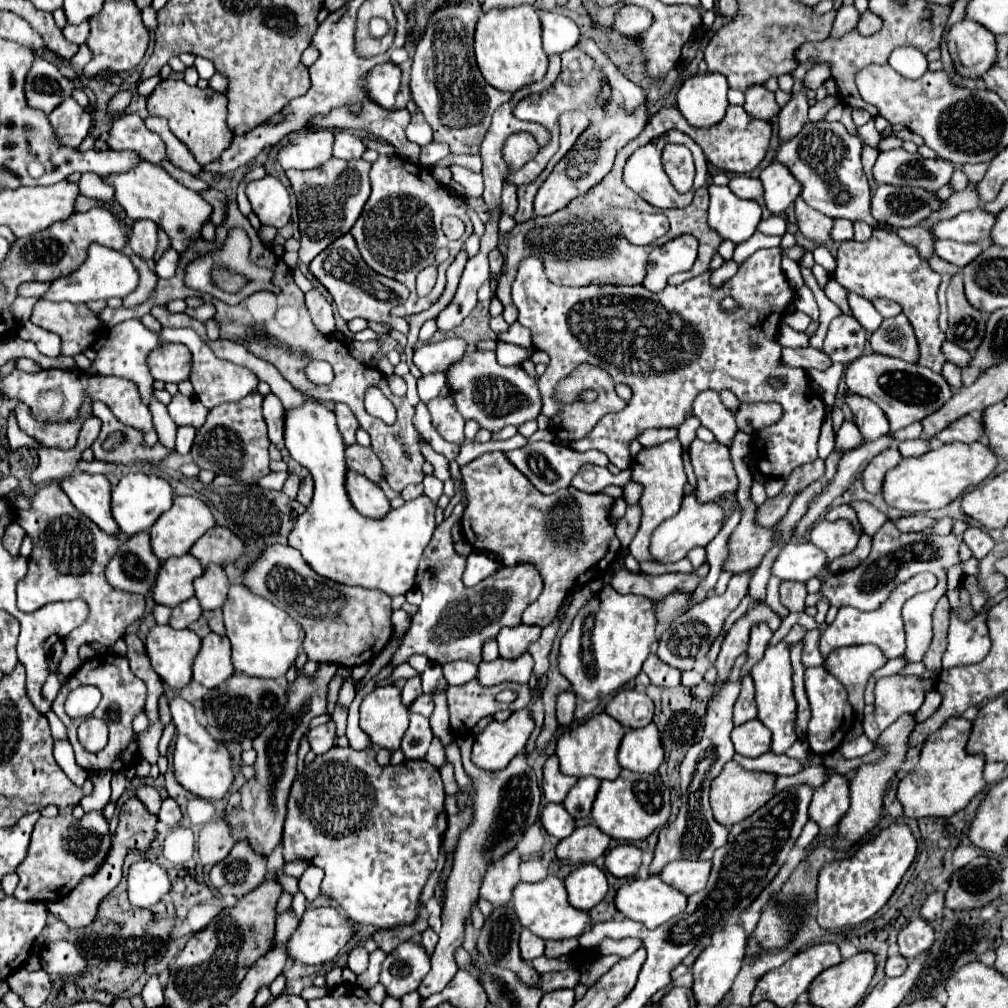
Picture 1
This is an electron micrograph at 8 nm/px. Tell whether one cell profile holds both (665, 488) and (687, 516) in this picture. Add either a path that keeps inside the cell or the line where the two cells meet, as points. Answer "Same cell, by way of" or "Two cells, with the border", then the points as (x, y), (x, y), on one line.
Two cells, with the border (655, 562), (654, 556), (649, 550), (652, 533), (666, 519), (678, 513), (685, 495)

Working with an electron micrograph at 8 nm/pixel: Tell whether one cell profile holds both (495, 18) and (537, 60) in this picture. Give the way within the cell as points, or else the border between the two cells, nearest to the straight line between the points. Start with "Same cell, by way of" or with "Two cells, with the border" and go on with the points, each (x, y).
Same cell, by way of (507, 47)

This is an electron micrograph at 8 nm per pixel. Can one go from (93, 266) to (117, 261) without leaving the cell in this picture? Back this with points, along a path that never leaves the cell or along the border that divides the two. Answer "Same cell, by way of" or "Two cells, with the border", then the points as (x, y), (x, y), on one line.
Same cell, by way of (105, 261)

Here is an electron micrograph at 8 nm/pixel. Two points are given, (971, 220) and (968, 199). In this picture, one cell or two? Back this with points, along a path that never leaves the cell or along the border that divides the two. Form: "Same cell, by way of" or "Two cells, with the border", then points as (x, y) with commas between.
Two cells, with the border (930, 230), (935, 222), (954, 218), (964, 211), (981, 207)

